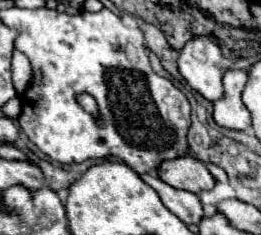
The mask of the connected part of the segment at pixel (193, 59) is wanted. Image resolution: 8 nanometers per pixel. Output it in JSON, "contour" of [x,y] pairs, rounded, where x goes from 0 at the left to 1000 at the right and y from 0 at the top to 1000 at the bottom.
{"contour":[[[793,153],[732,162],[686,238],[686,306],[778,417],[824,434],[854,400],[854,298],[839,264],[854,255],[847,204]]]}

